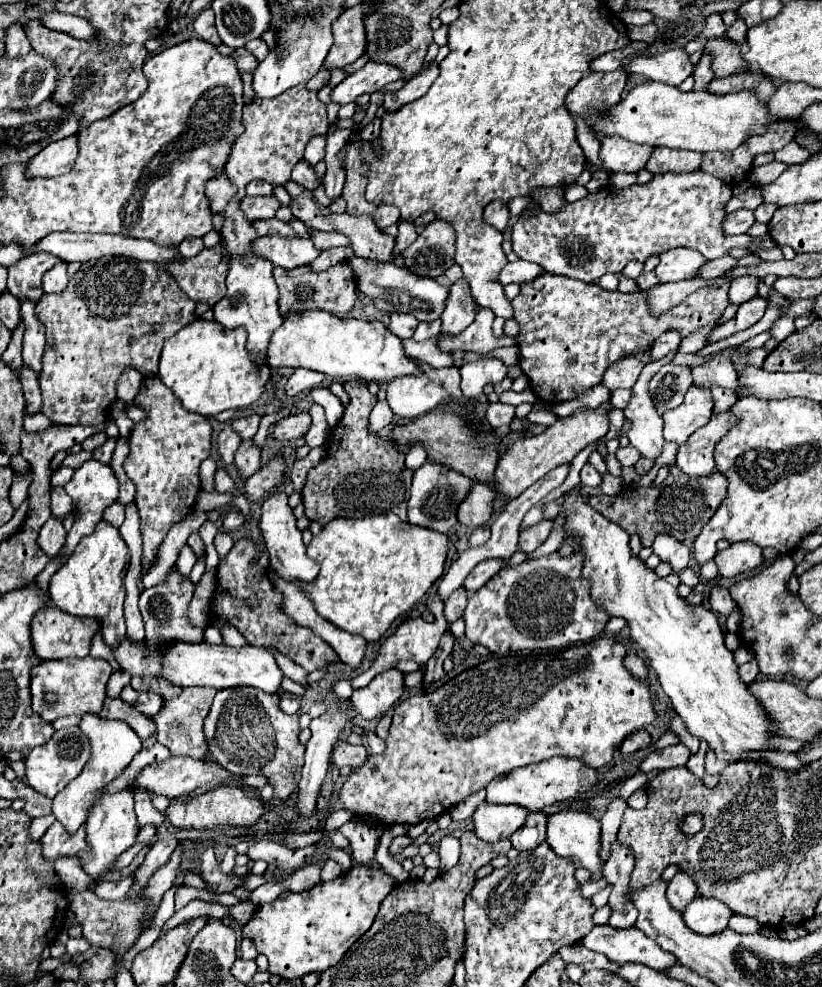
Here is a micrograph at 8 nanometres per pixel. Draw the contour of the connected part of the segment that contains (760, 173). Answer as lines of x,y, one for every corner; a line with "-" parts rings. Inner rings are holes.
771,161
771,163
767,163
767,165
755,167
753,173
751,173
751,177
749,177
749,181
751,181
753,185
767,185
767,183
775,181
775,179
785,171
785,169
787,169
785,163

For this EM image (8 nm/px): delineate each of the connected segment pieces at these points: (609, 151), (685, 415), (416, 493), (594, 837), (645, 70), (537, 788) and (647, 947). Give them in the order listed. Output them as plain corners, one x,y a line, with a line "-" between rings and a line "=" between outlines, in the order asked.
605,137
601,139
599,161
607,173
617,173
617,171
637,173
639,169
645,167
651,151
653,147
647,145
631,143
617,137
=
689,387
683,403
679,407
663,413
665,441
683,445
689,435
693,435
699,427
709,423
711,409
713,409
711,393
707,389
=
429,461
423,463
413,475
411,497
409,497
409,503
407,503
409,523
447,533
457,523
457,505
465,499
471,483
473,481
469,477
463,477
457,471
445,469
443,465
429,463
=
559,811
547,819
549,847
590,871
603,869
599,858
601,823
583,811
=
669,49
657,55
639,55
625,65
627,73
643,75
649,81
661,81
665,85
679,85
693,73
693,65
685,49
=
551,757
549,761
539,761
527,767
519,767
493,779
487,785
487,803
513,803
521,805
529,811
541,811
557,801
565,801
575,797
579,791
587,791
597,783
597,771
583,765
579,759
569,757
=
595,925
587,937
583,937
583,945
591,951
607,955
617,963
643,963
651,969
663,971
667,967
675,967
675,955
663,951
651,937
643,935
637,927
627,931
613,929
609,925

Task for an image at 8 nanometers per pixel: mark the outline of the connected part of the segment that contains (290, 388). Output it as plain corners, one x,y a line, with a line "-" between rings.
295,369
293,375
287,381
285,393
287,395
299,395
303,391
311,391
315,387
319,387
325,381
325,375
319,375
317,371
311,369

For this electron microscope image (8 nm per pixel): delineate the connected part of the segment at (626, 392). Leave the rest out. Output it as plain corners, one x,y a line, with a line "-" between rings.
617,389
611,392
611,403
614,407
625,409
632,395
632,389

